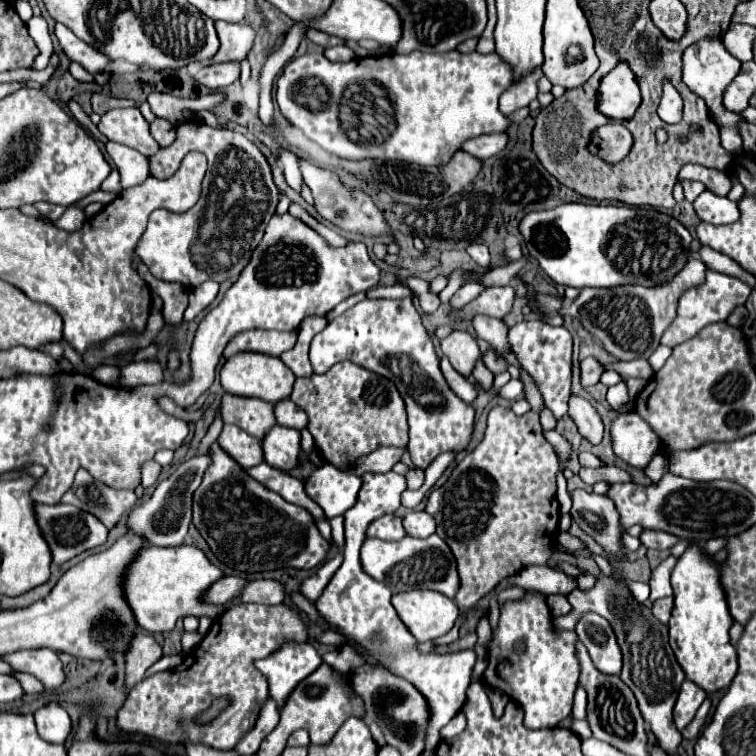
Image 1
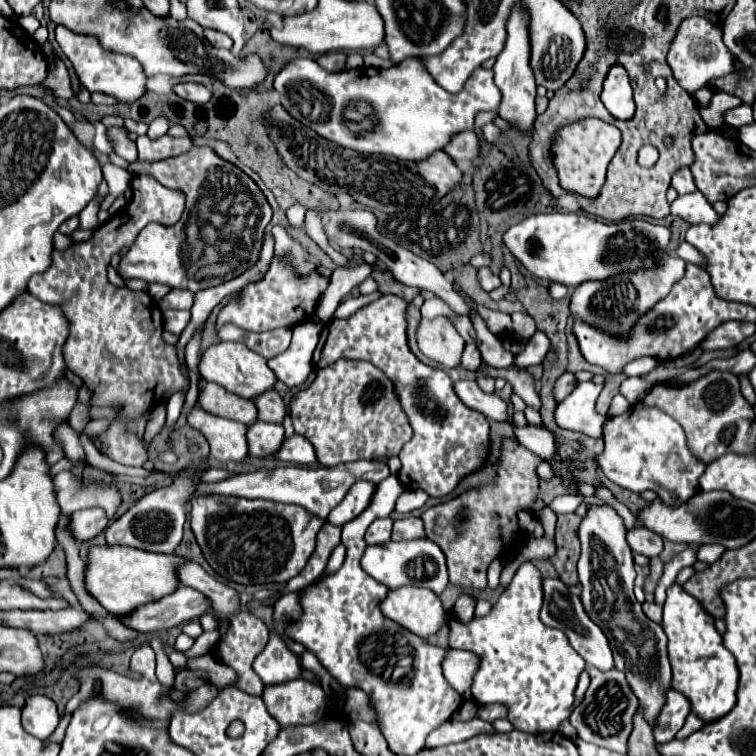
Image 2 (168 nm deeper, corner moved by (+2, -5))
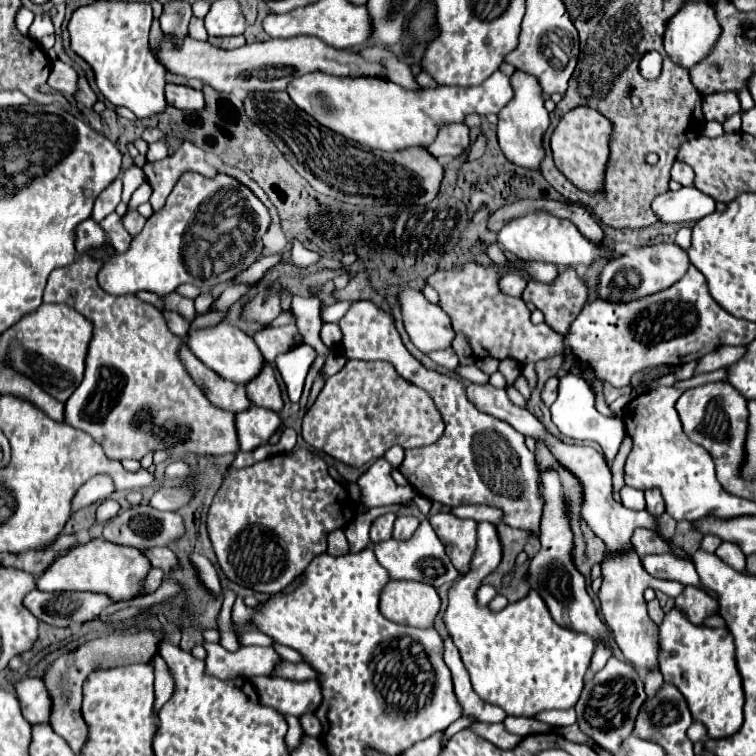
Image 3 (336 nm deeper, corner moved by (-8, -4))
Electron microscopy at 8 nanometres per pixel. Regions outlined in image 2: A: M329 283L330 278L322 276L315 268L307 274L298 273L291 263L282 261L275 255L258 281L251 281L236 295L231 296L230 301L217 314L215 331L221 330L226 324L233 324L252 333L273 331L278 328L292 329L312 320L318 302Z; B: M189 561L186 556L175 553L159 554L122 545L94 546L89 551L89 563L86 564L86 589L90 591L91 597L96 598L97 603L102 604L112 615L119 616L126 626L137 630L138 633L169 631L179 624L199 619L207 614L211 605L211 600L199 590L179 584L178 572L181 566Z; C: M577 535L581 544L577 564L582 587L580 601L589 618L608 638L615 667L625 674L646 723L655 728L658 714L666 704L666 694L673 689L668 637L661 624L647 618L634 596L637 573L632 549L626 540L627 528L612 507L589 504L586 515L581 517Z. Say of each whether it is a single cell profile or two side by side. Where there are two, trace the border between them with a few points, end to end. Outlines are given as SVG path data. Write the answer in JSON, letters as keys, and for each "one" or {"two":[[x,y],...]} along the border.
{"A":"one","B":{"two":[[181,586],[154,601],[140,605],[121,619]]},"C":"one"}

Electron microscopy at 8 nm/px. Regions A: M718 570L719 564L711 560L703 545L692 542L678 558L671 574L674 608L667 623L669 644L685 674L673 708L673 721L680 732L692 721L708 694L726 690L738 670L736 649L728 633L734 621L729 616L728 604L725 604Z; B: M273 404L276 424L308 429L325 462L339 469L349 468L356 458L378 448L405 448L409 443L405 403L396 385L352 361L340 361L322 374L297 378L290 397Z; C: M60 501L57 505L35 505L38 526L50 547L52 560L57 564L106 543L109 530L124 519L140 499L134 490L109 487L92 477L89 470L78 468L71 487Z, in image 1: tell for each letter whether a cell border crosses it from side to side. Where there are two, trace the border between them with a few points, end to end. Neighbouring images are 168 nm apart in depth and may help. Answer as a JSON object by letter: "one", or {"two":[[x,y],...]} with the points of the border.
{"A":{"two":[[685,679],[687,678],[697,684],[707,694]]},"B":{"two":[[288,398],[305,413],[306,427]]},"C":{"two":[[61,503],[73,504],[82,510],[91,512],[109,529]]}}

